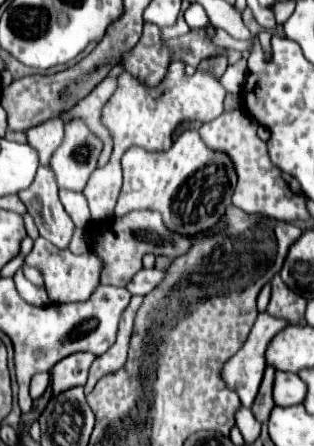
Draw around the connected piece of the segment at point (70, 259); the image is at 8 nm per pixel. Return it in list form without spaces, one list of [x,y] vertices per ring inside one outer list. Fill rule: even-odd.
[[[38,237],[34,241],[32,251],[26,257],[28,267],[38,267],[44,275],[44,285],[48,289],[48,295],[52,303],[72,303],[72,301],[86,301],[94,289],[100,285],[100,269],[102,269],[102,259],[88,251],[84,255],[74,255],[70,249],[58,249],[50,241]]]

